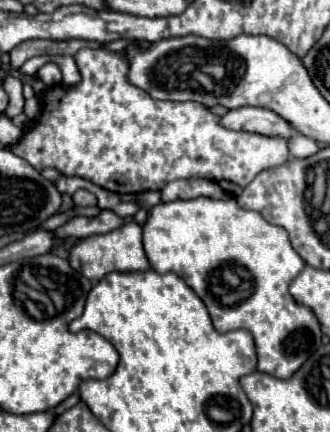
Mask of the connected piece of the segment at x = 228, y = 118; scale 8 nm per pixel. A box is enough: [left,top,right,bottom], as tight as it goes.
[222,107,296,141]

